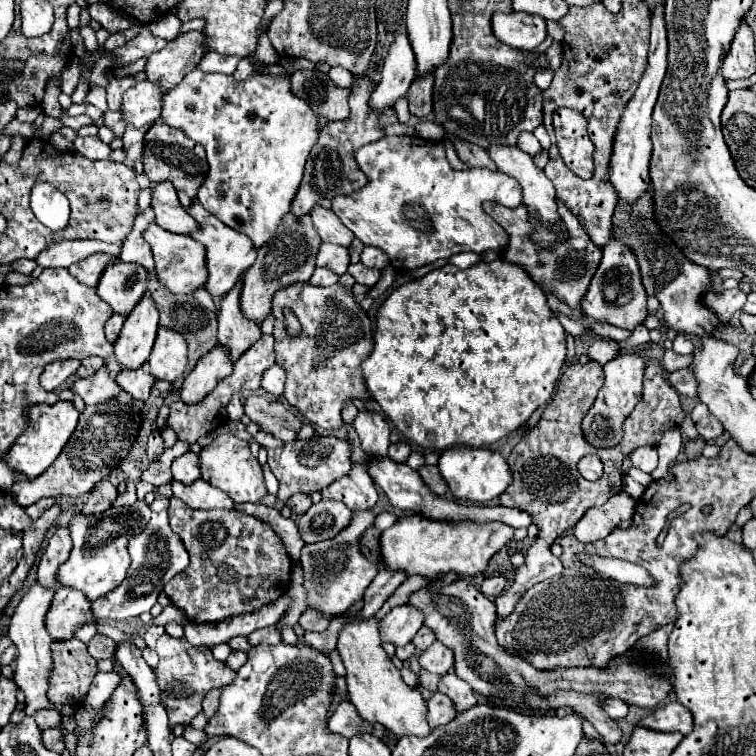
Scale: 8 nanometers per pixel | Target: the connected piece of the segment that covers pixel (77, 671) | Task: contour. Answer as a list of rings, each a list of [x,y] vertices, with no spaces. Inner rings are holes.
[[[76,637],[52,643],[52,671],[48,681],[48,699],[52,703],[80,703],[98,673],[96,659]]]

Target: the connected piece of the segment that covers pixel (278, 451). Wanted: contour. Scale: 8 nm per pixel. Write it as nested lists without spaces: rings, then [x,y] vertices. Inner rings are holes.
[[[256,433],[254,437],[268,451],[268,465],[270,465],[272,473],[276,475],[276,479],[280,481],[280,491],[278,491],[280,501],[286,501],[288,497],[292,497],[296,493],[310,495],[312,491],[322,491],[330,483],[342,479],[352,467],[350,445],[346,441],[342,441],[342,439],[336,439],[336,437],[314,435],[308,441],[296,439],[292,443],[274,441],[266,433]]]

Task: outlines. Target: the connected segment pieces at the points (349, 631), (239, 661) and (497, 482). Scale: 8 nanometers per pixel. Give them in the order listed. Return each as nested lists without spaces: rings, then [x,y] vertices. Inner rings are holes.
[[[376,617],[348,621],[340,629],[336,649],[346,667],[350,701],[354,703],[362,719],[370,723],[382,723],[388,731],[392,731],[398,737],[402,735],[426,737],[426,733],[430,733],[430,727],[426,723],[426,703],[418,689],[408,687],[402,681],[400,671],[394,667],[392,659],[382,649]]]
[[[234,649],[232,653],[230,653],[230,657],[226,659],[226,663],[230,665],[230,669],[240,669],[244,663],[246,663],[246,653],[242,651],[242,649]]]
[[[450,447],[450,449],[442,451],[438,469],[440,469],[440,475],[446,481],[450,493],[454,495],[454,499],[466,501],[466,503],[478,503],[478,505],[496,499],[512,481],[512,473],[510,473],[506,459],[500,453],[488,451],[488,449]]]

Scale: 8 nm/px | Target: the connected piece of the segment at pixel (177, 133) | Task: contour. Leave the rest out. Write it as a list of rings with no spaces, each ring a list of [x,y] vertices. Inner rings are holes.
[[[156,121],[146,133],[142,163],[144,163],[144,173],[148,175],[148,179],[152,183],[170,181],[176,187],[178,199],[184,209],[188,209],[188,205],[196,199],[196,191],[206,177],[206,153],[202,149],[202,145],[190,141],[182,133],[182,129],[170,127],[162,121]]]

